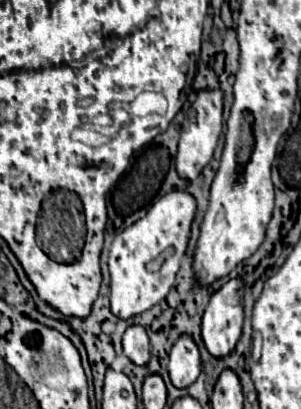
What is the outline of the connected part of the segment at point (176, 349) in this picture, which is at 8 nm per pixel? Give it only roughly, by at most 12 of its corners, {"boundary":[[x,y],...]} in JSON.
{"boundary":[[180,337],[170,351],[172,385],[186,389],[198,379],[202,361],[196,343]]}

